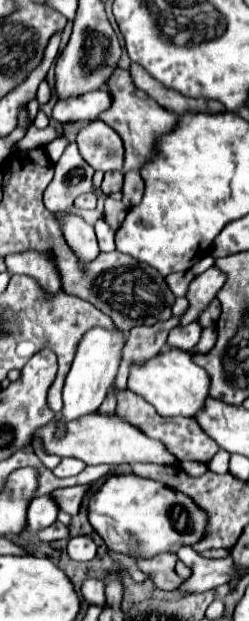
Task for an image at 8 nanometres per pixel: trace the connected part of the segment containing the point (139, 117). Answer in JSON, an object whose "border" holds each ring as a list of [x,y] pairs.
{"border":[[[114,68],[114,74],[106,80],[112,104],[108,110],[104,110],[98,118],[102,122],[106,122],[110,128],[116,130],[116,134],[122,138],[124,142],[124,168],[122,172],[128,170],[140,170],[144,162],[148,162],[154,156],[154,142],[158,136],[170,132],[176,124],[176,114],[166,112],[162,106],[158,106],[158,102],[154,102],[150,96],[142,94],[142,90],[138,90],[130,78],[128,70],[122,68]]]}

